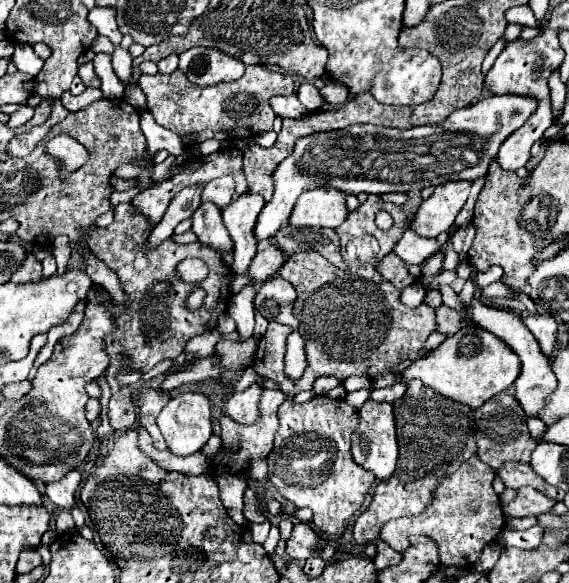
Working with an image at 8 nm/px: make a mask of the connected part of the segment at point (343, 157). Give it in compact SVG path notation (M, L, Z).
M490 96L482 98L476 104L456 110L456 114L450 114L440 126L416 126L410 130L396 130L396 128L382 128L382 126L368 126L368 124L352 124L344 130L332 130L332 132L320 132L312 136L304 136L296 142L294 152L280 162L280 168L274 170L274 196L260 212L260 218L254 226L256 240L268 240L276 230L282 228L282 224L288 222L292 216L294 204L298 196L306 190L320 188L320 186L332 186L348 192L348 194L386 194L386 192L408 192L408 190L422 190L426 186L438 186L450 180L470 180L486 176L490 158L498 154L500 144L516 132L536 110L536 100L522 98L522 96Z

